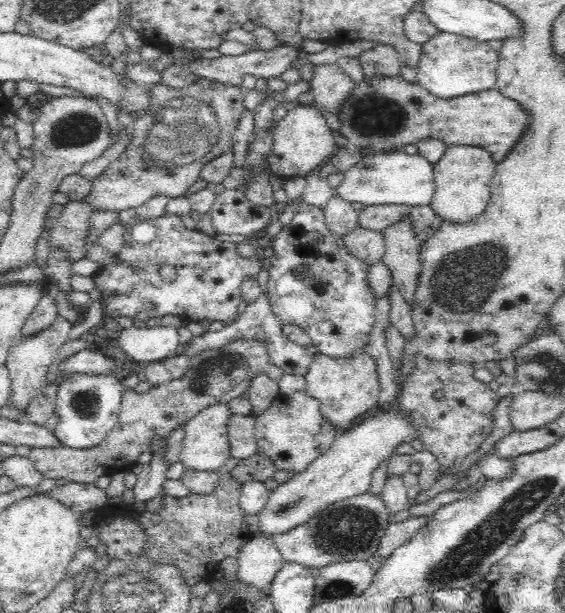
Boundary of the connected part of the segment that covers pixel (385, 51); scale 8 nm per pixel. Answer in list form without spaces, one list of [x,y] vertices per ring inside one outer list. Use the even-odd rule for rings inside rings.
[[[375,44],[359,56],[363,73],[367,77],[390,76],[399,73],[400,55],[390,45]]]

